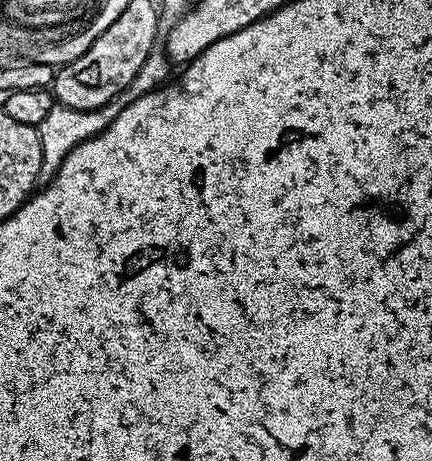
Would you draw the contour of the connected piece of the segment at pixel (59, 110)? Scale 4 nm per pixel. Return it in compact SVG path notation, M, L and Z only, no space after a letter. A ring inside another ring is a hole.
M155 48L147 56L143 68L139 68L135 80L131 80L131 84L124 92L103 108L98 110L79 110L55 104L51 108L51 112L47 112L47 120L43 120L43 124L37 127L37 135L41 141L41 151L43 152L43 160L41 161L42 175L52 176L61 167L63 160L72 150L79 144L91 140L96 134L103 133L111 124L111 120L115 120L115 116L119 116L119 112L123 108L127 108L127 104L139 100L139 96L149 94L153 90L164 87L171 78L169 70L171 71L171 63L167 55L165 55L164 49Z

